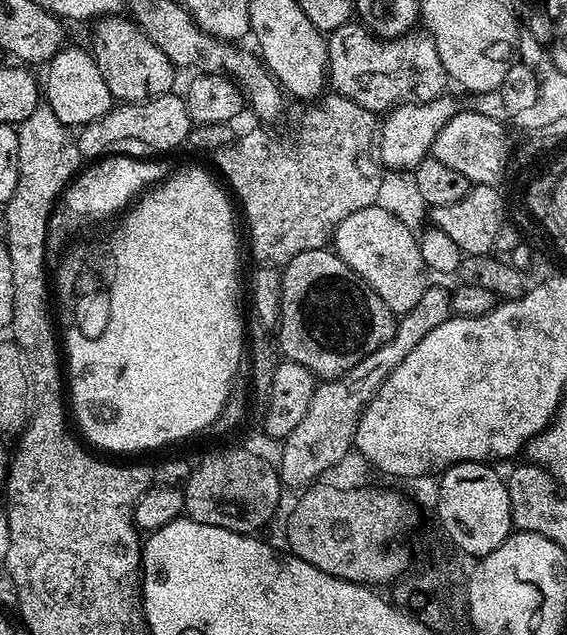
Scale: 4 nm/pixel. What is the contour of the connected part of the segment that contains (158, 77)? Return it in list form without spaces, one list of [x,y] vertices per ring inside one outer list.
[[[107,16],[97,19],[94,26],[94,46],[92,53],[98,61],[100,72],[104,72],[104,84],[108,84],[108,92],[119,103],[145,102],[147,98],[155,98],[161,94],[169,94],[175,89],[174,73],[176,67],[142,30],[137,22],[129,17]]]

